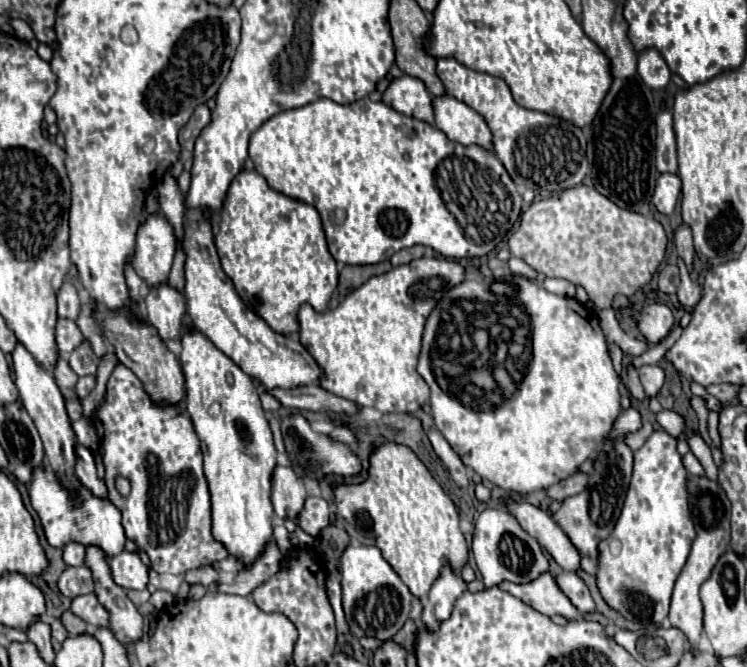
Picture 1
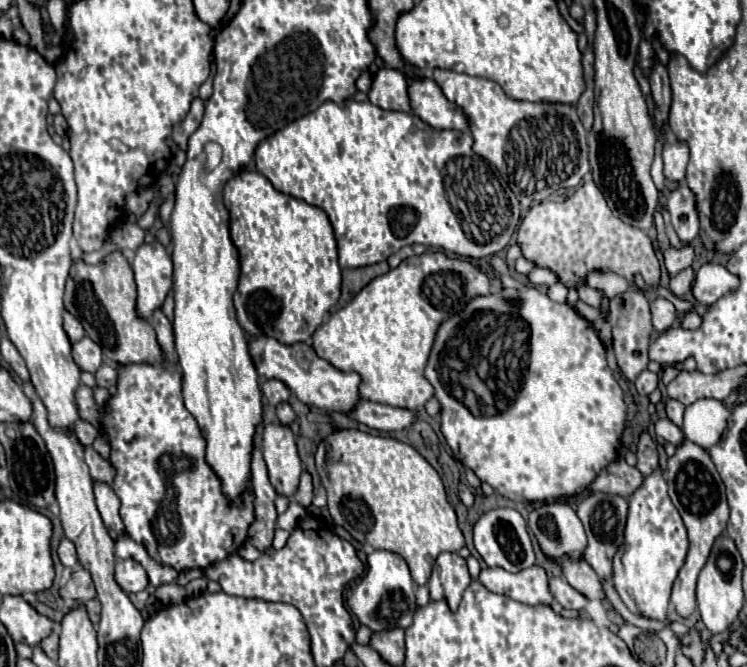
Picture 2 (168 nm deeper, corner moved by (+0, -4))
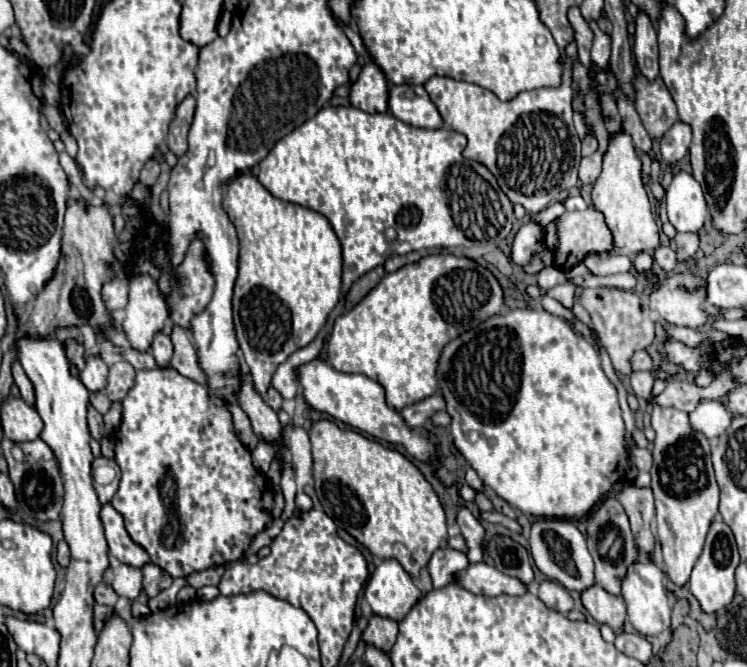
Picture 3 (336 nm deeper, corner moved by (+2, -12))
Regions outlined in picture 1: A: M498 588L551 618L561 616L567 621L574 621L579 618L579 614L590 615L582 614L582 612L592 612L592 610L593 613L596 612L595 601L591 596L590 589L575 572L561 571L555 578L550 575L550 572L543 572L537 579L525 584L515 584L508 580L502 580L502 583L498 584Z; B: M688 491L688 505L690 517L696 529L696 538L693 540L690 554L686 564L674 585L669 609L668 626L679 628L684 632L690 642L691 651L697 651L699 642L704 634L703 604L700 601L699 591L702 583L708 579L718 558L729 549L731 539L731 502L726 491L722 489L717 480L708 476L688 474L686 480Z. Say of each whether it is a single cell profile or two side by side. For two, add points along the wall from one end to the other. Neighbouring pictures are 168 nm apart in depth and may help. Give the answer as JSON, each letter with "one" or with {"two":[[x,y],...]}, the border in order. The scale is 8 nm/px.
{"A":{"two":[[555,578],[555,583],[578,614]]},"B":"one"}

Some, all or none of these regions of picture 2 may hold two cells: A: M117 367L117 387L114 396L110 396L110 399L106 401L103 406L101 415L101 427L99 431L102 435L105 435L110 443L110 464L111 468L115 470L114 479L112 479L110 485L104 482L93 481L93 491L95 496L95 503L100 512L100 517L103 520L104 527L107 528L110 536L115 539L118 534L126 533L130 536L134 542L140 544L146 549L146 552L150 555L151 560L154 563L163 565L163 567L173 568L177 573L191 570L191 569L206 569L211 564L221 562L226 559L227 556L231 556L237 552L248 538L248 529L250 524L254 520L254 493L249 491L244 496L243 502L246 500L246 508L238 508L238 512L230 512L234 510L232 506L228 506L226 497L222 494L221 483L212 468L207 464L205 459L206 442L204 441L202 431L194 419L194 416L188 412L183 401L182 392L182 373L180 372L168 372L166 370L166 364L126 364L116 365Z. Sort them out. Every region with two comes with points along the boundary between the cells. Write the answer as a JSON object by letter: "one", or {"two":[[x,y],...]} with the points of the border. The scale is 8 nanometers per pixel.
{"A":{"two":[[110,485],[120,502],[118,513],[125,532]]}}

